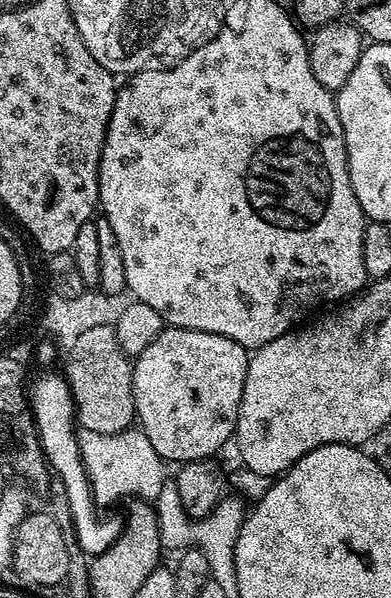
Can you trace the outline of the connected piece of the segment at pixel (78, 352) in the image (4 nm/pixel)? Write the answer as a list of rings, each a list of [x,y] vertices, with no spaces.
[[[111,325],[95,326],[87,330],[74,344],[69,345],[66,356],[64,377],[74,399],[77,427],[84,431],[94,431],[98,435],[116,435],[129,429],[135,423],[134,395],[132,394],[131,357],[120,350]]]

